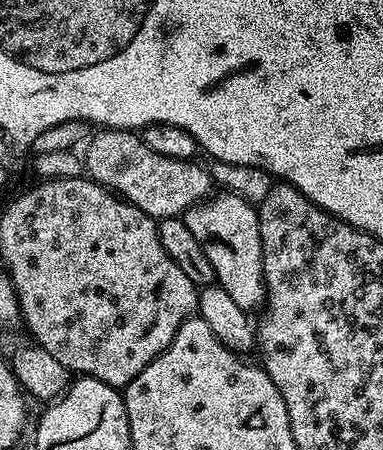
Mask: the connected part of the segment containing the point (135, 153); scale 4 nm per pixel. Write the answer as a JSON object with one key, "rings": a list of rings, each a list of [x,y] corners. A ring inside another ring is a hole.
{"rings":[[[110,128],[98,131],[83,155],[88,179],[128,200],[158,222],[172,216],[182,217],[187,209],[207,200],[214,191],[213,180],[203,165],[193,160],[163,158],[161,152],[151,150],[151,146],[144,144],[133,130]]]}

